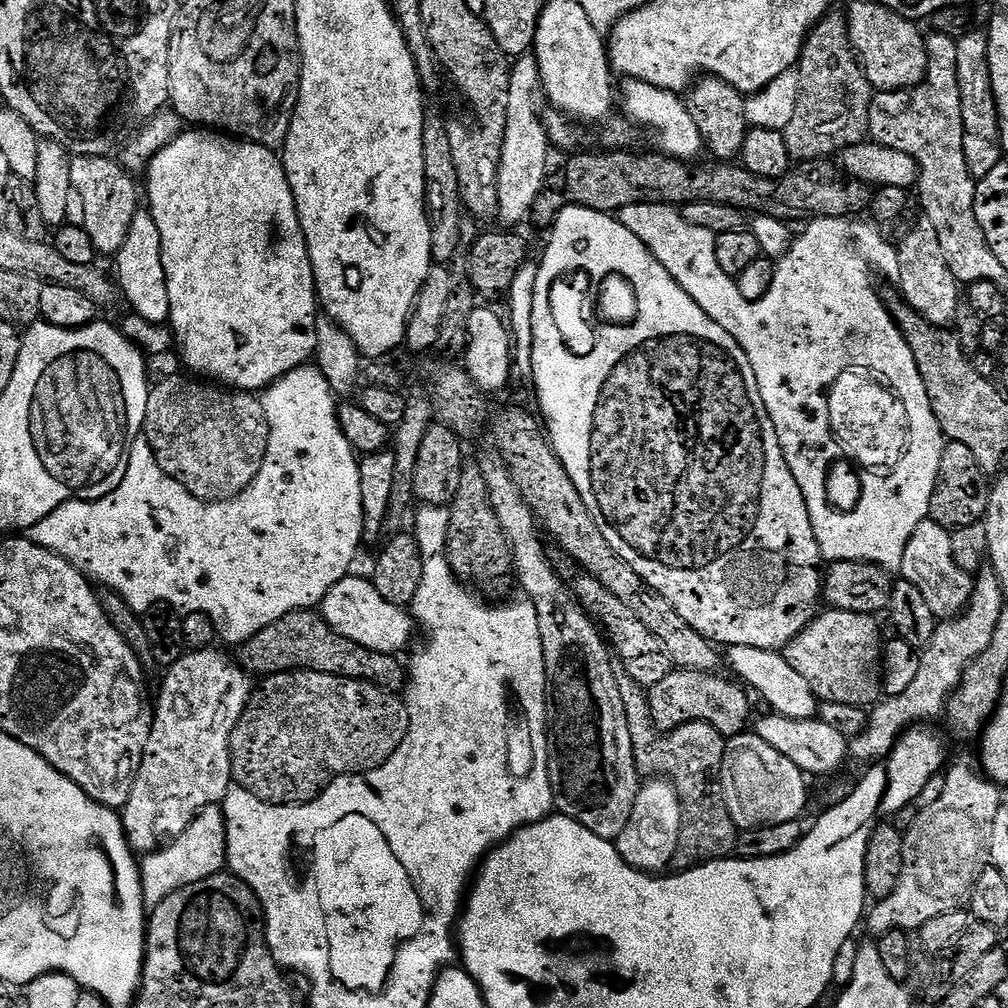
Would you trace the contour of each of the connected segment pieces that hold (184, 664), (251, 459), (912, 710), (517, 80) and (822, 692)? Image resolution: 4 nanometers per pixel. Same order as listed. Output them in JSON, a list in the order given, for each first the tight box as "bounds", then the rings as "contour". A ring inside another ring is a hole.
[{"bounds":[122,646,254,854],"contour":[[[213,646],[185,651],[184,657],[163,673],[164,685],[160,688],[160,701],[154,704],[150,742],[146,742],[130,798],[122,809],[128,844],[137,854],[154,852],[165,842],[182,834],[182,830],[194,822],[202,809],[223,805],[229,788],[233,787],[230,738],[238,718],[252,697],[254,683],[253,677],[233,657],[231,660],[218,649]]]},{"bounds":[142,374,270,502],"contour":[[[179,374],[161,384],[151,385],[142,435],[150,442],[158,466],[162,466],[170,478],[186,486],[195,500],[219,502],[242,494],[242,490],[254,482],[266,458],[270,430],[264,405],[253,393],[229,390],[212,382],[201,382]]]},{"bounds":[850,570,1006,762],"contour":[[[984,570],[975,577],[972,586],[972,597],[967,608],[951,620],[939,621],[933,636],[920,652],[918,675],[903,694],[881,699],[871,709],[868,725],[850,744],[850,756],[854,761],[868,760],[879,762],[892,751],[896,738],[901,732],[919,725],[921,722],[932,722],[935,716],[943,717],[948,706],[948,697],[955,692],[964,672],[986,650],[994,630],[998,630],[998,618],[1006,611],[1006,593],[1002,590],[1000,579],[992,570]]]},{"bounds":[498,54,550,226],"contour":[[[525,54],[510,68],[510,103],[506,106],[506,138],[502,142],[502,158],[498,168],[498,220],[504,223],[501,225],[516,226],[512,224],[520,224],[531,217],[534,198],[538,198],[550,175],[550,167],[548,168],[550,145],[542,115],[545,108],[546,97],[542,91],[536,57]]]},{"bounds":[782,610,882,708],"contour":[[[846,610],[821,611],[782,649],[782,655],[814,690],[821,703],[839,702],[863,708],[875,705],[882,696],[882,639],[875,615],[867,616]]]}]

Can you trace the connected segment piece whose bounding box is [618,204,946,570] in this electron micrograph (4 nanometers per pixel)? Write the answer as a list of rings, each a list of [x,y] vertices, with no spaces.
[[[635,204],[634,206],[626,206],[620,209],[618,218],[622,222],[622,226],[626,226],[626,230],[630,230],[630,234],[638,234],[638,238],[650,250],[650,254],[654,254],[654,258],[658,258],[658,262],[662,262],[662,266],[666,266],[670,278],[674,278],[674,282],[678,282],[678,286],[682,286],[682,290],[686,290],[686,294],[690,294],[690,298],[694,298],[694,302],[698,302],[698,306],[702,310],[706,310],[706,314],[710,318],[714,318],[714,322],[718,322],[718,326],[725,328],[740,343],[742,350],[750,358],[750,366],[754,366],[754,378],[758,378],[758,390],[762,394],[762,402],[766,402],[766,414],[770,414],[770,422],[774,422],[774,430],[778,434],[778,442],[782,446],[782,454],[784,456],[788,453],[788,450],[794,452],[794,450],[800,448],[800,434],[806,434],[806,428],[822,428],[826,424],[825,405],[828,397],[827,391],[838,378],[838,374],[842,374],[843,371],[853,368],[855,364],[861,363],[888,369],[892,391],[896,395],[901,395],[904,401],[910,405],[910,415],[912,415],[912,420],[914,421],[912,452],[908,452],[908,460],[904,460],[903,466],[898,469],[898,474],[891,477],[892,504],[886,506],[886,512],[880,514],[880,520],[868,520],[868,510],[864,510],[864,506],[862,506],[862,522],[864,522],[862,526],[856,524],[856,518],[836,520],[834,524],[832,522],[826,524],[824,520],[818,520],[818,522],[813,522],[812,525],[814,526],[814,538],[818,538],[820,555],[825,561],[861,560],[867,564],[876,564],[879,568],[898,570],[902,566],[902,554],[906,554],[906,542],[910,542],[910,534],[914,534],[914,530],[918,530],[918,526],[923,520],[929,519],[930,498],[934,494],[934,486],[940,473],[940,463],[944,457],[946,437],[944,431],[938,426],[938,418],[934,418],[934,410],[930,406],[930,394],[926,394],[926,382],[922,382],[922,374],[918,374],[918,362],[914,362],[914,354],[910,350],[906,338],[900,333],[900,327],[892,320],[892,315],[888,312],[887,306],[884,305],[881,293],[879,291],[876,293],[876,288],[872,285],[872,268],[878,267],[879,264],[892,266],[896,263],[896,248],[893,245],[888,245],[880,237],[881,229],[867,219],[864,221],[864,218],[849,218],[846,216],[839,216],[838,218],[818,216],[807,221],[801,227],[804,229],[801,230],[800,236],[798,232],[792,243],[788,245],[788,251],[775,261],[776,273],[768,293],[760,300],[747,300],[742,298],[742,294],[738,294],[738,286],[734,283],[733,277],[726,276],[722,266],[718,266],[716,233],[706,230],[702,226],[694,226],[694,222],[686,222],[683,211],[679,207],[670,204]]]

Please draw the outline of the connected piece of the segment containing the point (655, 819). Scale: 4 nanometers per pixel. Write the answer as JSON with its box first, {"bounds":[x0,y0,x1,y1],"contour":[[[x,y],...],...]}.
{"bounds":[614,778,683,873],"contour":[[[652,778],[641,783],[640,792],[634,798],[634,810],[630,810],[630,822],[626,822],[626,830],[622,830],[620,837],[614,841],[618,854],[622,854],[627,864],[642,872],[663,873],[671,865],[678,850],[683,817],[676,787],[670,781],[666,778]]]}

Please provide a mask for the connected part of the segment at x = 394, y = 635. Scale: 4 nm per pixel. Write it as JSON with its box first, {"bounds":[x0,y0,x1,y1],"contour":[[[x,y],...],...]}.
{"bounds":[318,574,413,654],"contour":[[[349,574],[341,578],[325,594],[318,611],[333,630],[342,634],[342,638],[350,638],[350,642],[358,642],[358,646],[366,646],[366,650],[400,654],[412,640],[413,617],[401,605],[386,602],[371,579],[365,577],[363,580],[360,576]]]}

